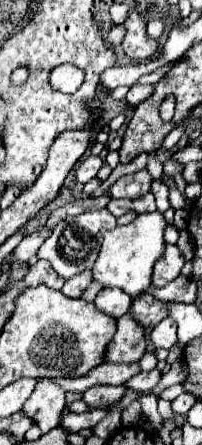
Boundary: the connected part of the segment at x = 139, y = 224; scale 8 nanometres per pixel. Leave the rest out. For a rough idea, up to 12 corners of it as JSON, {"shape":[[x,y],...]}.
{"shape":[[161,212],[103,232],[93,280],[131,298],[163,256]]}

